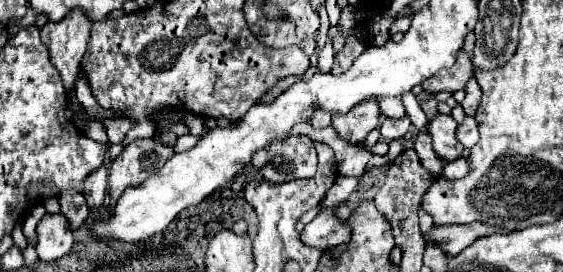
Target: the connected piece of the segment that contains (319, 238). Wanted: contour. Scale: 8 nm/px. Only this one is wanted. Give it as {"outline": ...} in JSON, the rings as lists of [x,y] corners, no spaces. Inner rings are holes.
{"outline":[[[322,209],[312,223],[308,223],[302,231],[302,241],[310,247],[336,247],[336,243],[348,243],[352,237],[352,231],[346,221],[340,221],[336,217],[334,209]]]}

